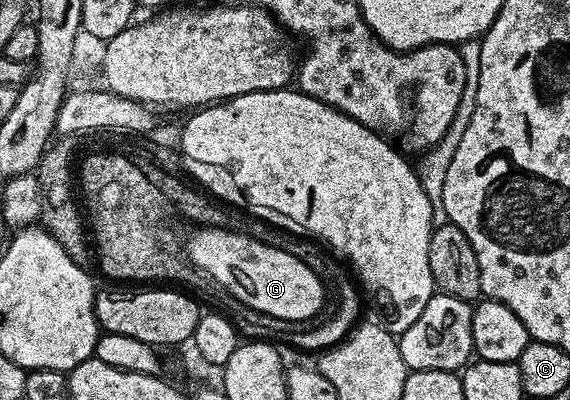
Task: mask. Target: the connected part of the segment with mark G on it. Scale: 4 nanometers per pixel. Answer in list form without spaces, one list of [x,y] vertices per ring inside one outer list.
[[[195,227],[190,241],[184,244],[184,252],[199,273],[207,272],[224,291],[231,301],[243,303],[260,314],[270,315],[277,320],[307,320],[319,312],[326,302],[326,291],[317,274],[299,258],[276,246],[266,245],[256,238],[234,233],[232,230],[214,227]]]

